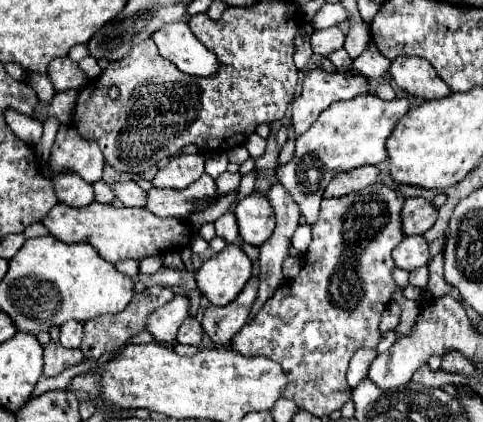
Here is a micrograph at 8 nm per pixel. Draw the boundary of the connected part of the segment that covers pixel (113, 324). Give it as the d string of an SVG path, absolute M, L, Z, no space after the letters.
M155 285L155 287L147 287L143 293L135 293L135 295L133 295L133 299L131 299L131 303L125 307L125 311L115 313L115 315L111 315L111 313L107 313L107 315L99 315L99 317L87 321L87 323L85 323L83 345L81 345L81 351L83 351L85 359L89 359L89 361L97 361L103 353L107 353L107 351L115 351L115 349L123 347L133 335L137 335L139 331L145 329L147 315L151 315L151 311L159 309L161 305L169 303L173 297L175 297L175 293L173 293L171 289L167 289L167 287L159 287L159 285Z

